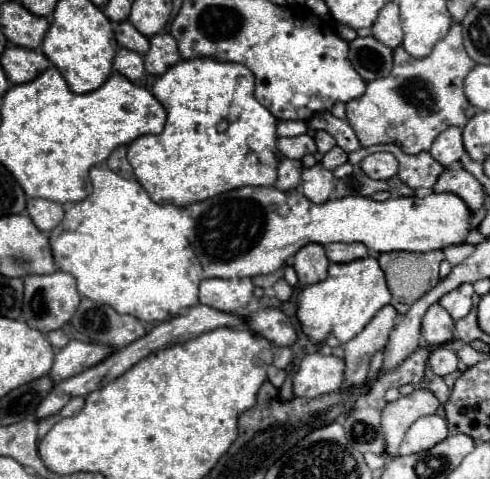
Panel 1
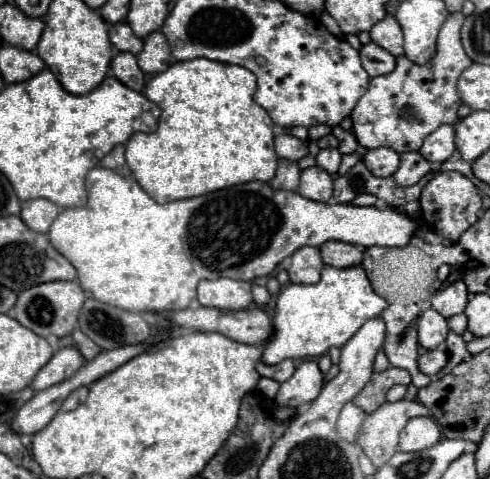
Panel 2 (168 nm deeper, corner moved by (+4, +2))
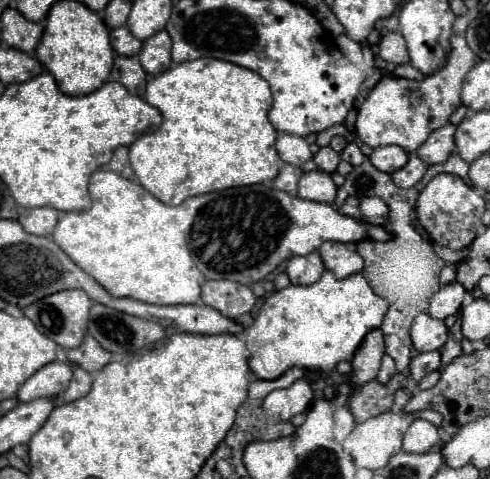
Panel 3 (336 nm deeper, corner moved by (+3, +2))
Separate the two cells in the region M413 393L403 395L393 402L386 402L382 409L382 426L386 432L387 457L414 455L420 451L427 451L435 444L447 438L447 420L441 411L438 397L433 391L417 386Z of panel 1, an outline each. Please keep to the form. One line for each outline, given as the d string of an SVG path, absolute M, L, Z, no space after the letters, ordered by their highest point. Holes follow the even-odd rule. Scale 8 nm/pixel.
M417 386L413 393L403 395L393 402L386 402L382 409L382 426L386 432L387 457L398 456L402 439L409 427L425 415L433 415L441 411L438 397L433 391Z
M439 412L433 415L419 417L400 443L398 456L414 455L420 451L427 451L435 444L447 438L448 426L443 413Z

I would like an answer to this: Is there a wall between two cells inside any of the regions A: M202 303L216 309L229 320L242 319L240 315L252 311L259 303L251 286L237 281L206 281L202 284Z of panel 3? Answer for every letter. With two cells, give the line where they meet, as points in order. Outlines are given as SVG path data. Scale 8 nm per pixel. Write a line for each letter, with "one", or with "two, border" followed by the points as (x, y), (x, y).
A: one

